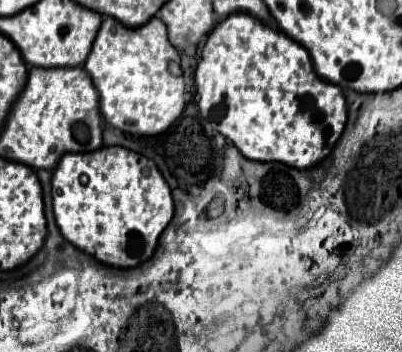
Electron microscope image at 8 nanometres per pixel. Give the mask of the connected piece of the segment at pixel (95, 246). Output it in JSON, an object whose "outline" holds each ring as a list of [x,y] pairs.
{"outline":[[[101,147],[89,153],[67,153],[53,171],[53,211],[61,235],[77,249],[93,255],[111,267],[135,267],[147,261],[159,241],[159,235],[173,217],[171,189],[157,171],[157,165],[125,147]]]}

